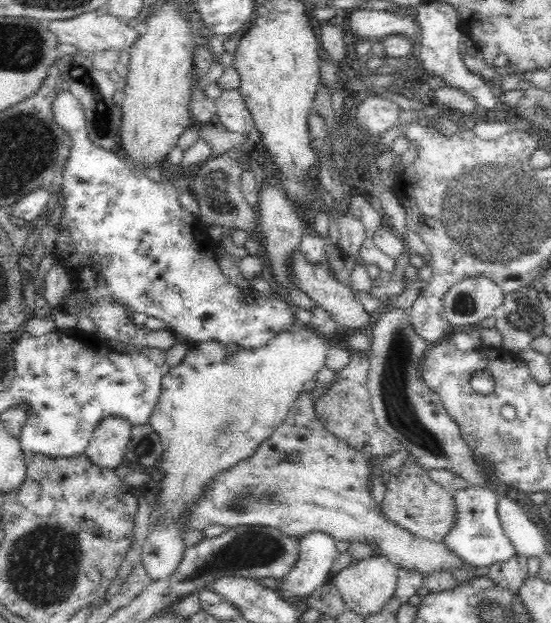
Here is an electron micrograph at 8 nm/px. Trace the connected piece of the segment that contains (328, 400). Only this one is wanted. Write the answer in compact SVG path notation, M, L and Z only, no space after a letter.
M349 349L348 364L336 373L332 384L325 393L314 403L318 418L325 429L339 440L345 442L349 448L366 454L391 455L405 449L404 445L384 432L378 424L370 402L370 393L367 387L367 371L369 371L369 360L367 354L362 354Z

